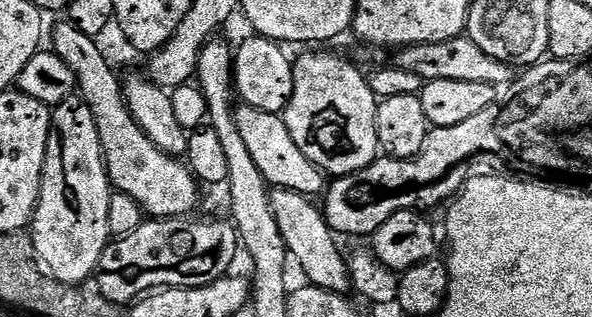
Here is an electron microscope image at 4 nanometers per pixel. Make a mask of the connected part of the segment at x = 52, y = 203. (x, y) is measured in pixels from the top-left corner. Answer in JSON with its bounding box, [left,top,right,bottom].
[30,96,112,285]

